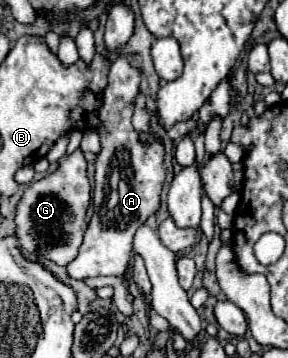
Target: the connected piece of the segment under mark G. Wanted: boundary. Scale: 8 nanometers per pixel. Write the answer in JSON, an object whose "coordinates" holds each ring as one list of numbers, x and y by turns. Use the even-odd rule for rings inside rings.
{"coordinates":[[78,148,60,162,60,168,34,182,16,206,16,236,28,260,52,260,60,266,68,266,78,254,80,244,68,244,68,240,82,240,84,218,90,204,90,182,86,178,86,158]]}

